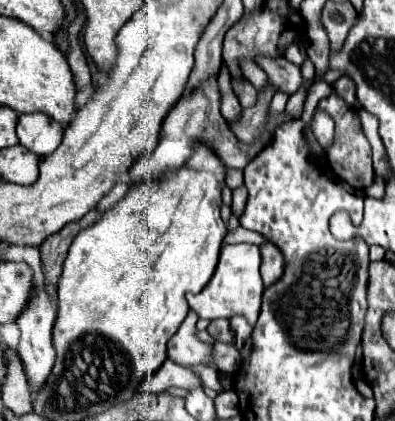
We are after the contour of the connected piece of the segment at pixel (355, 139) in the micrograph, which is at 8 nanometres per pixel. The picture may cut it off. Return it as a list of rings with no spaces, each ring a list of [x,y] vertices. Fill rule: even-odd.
[[[332,94],[324,100],[320,100],[318,104],[320,108],[324,108],[332,120],[336,122],[336,136],[334,136],[334,144],[328,150],[328,164],[332,166],[332,170],[344,180],[348,182],[352,188],[356,190],[364,190],[368,186],[372,186],[374,182],[374,170],[372,170],[372,152],[370,152],[370,144],[362,132],[360,126],[360,118],[358,118],[358,110],[350,108],[338,94]]]

